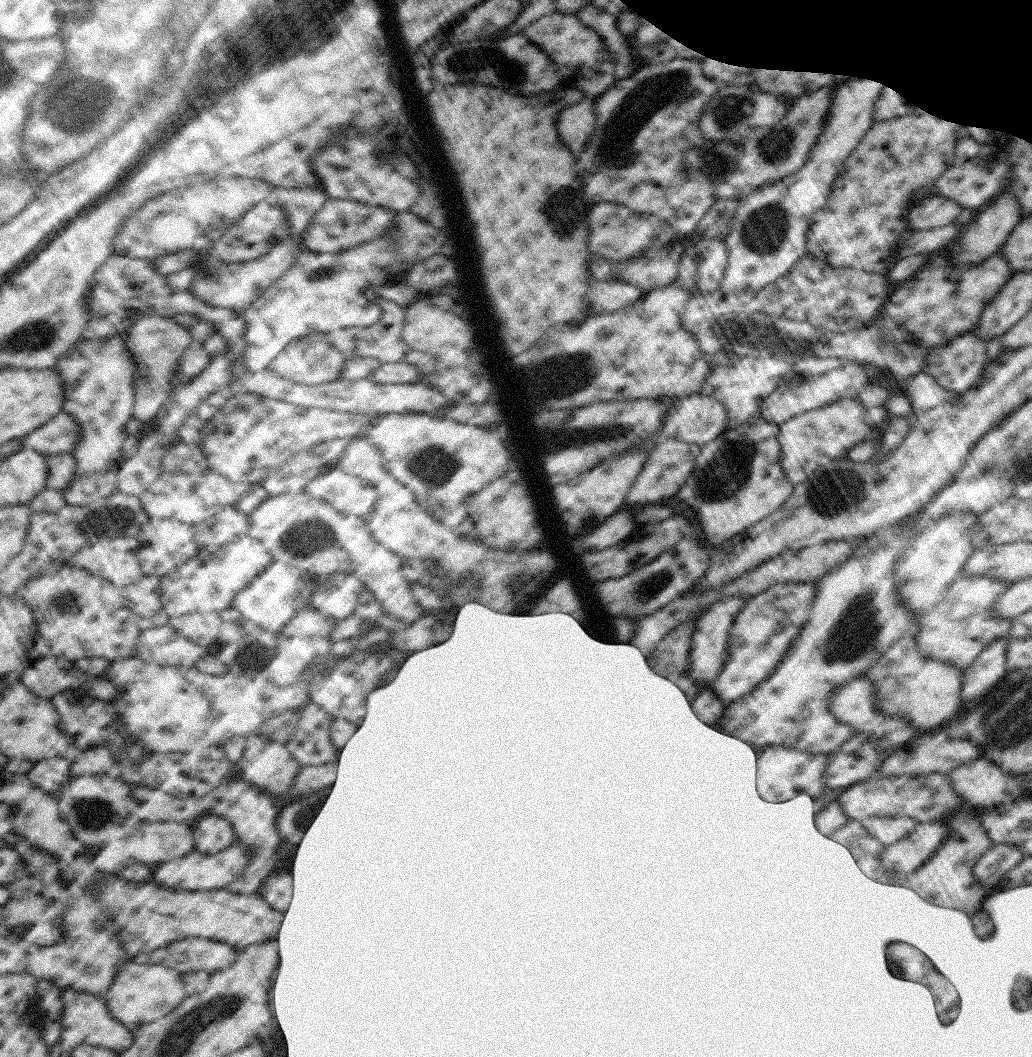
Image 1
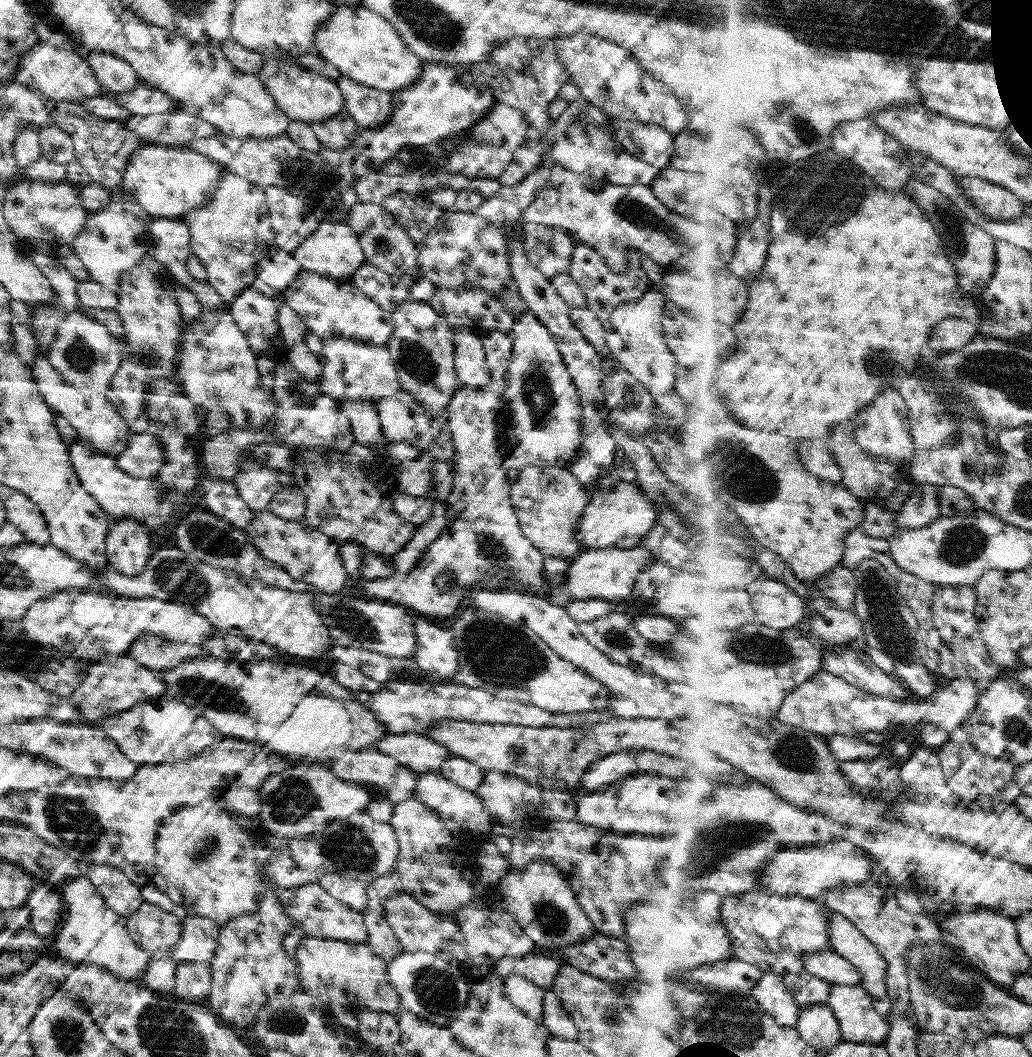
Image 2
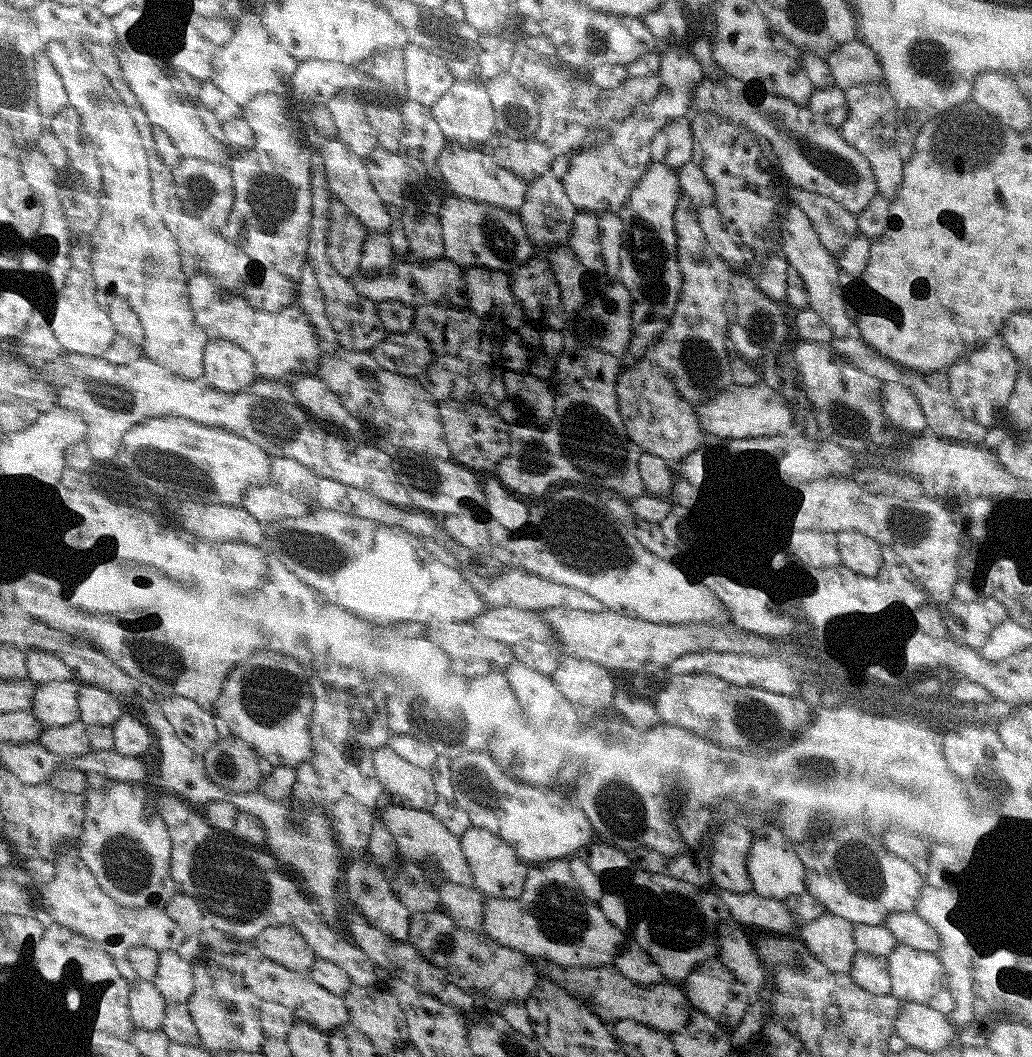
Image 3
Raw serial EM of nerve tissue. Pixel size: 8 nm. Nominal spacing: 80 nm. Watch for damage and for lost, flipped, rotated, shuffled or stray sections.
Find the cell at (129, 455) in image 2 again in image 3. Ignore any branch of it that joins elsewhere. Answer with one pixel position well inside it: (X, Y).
(270, 290)

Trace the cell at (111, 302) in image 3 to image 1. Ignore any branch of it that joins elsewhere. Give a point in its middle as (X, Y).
(186, 955)

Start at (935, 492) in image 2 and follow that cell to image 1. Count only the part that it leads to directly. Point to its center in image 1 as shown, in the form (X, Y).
(714, 259)

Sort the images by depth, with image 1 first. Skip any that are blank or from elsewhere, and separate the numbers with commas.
1, 2, 3

